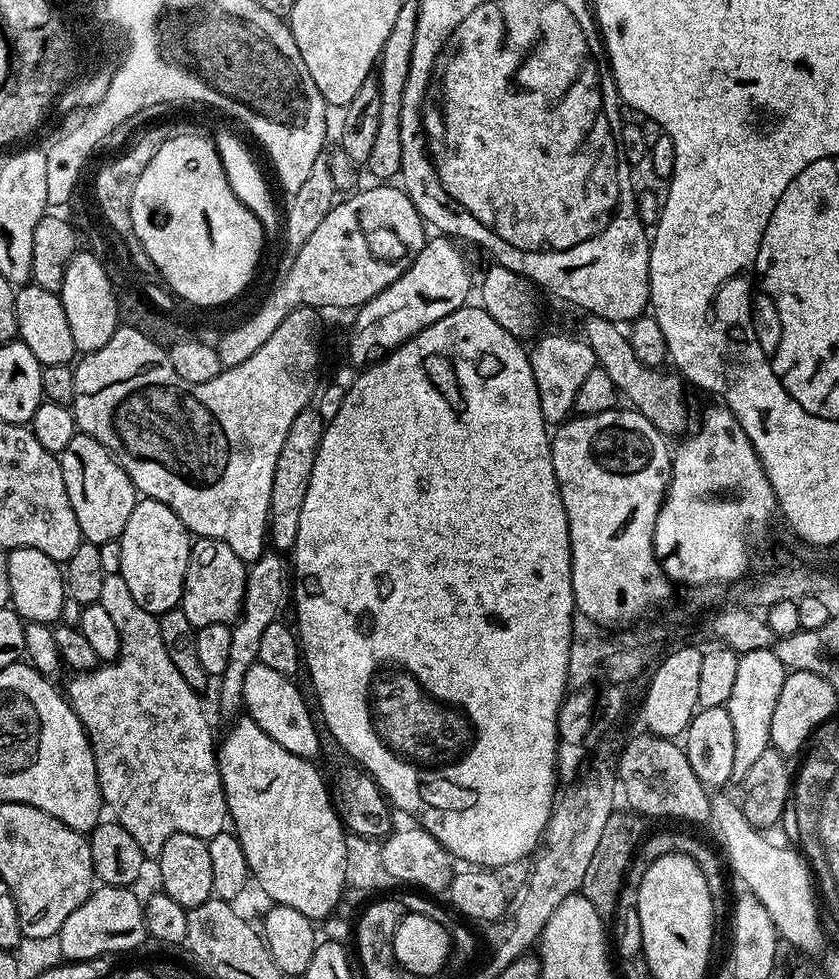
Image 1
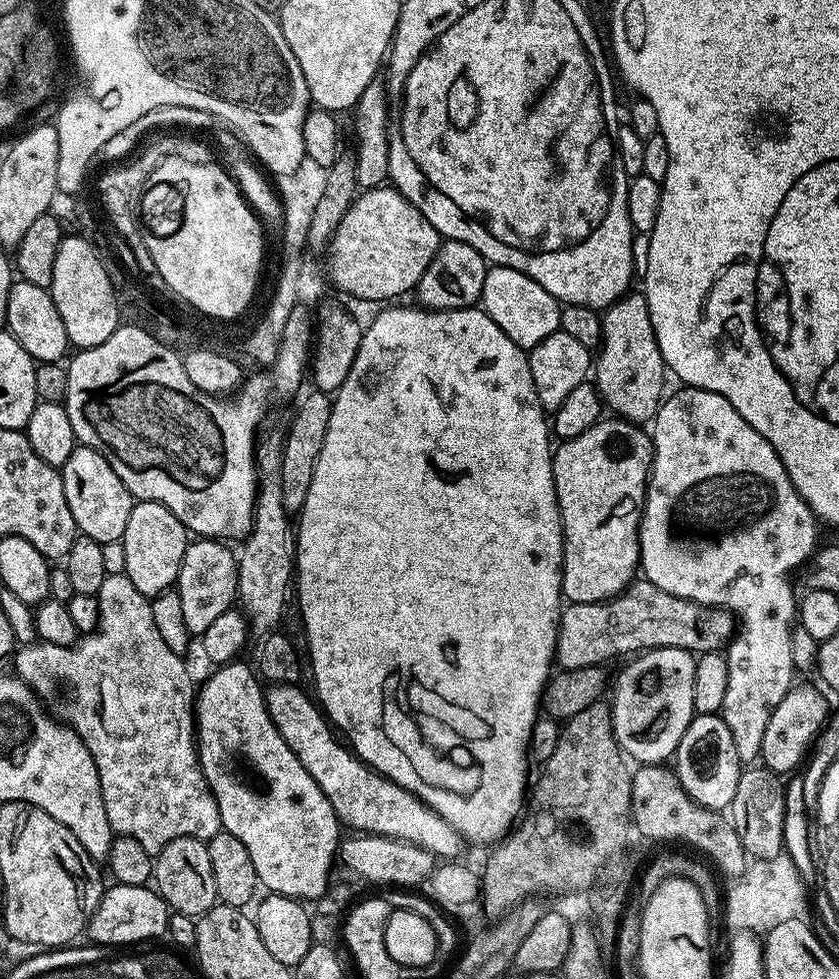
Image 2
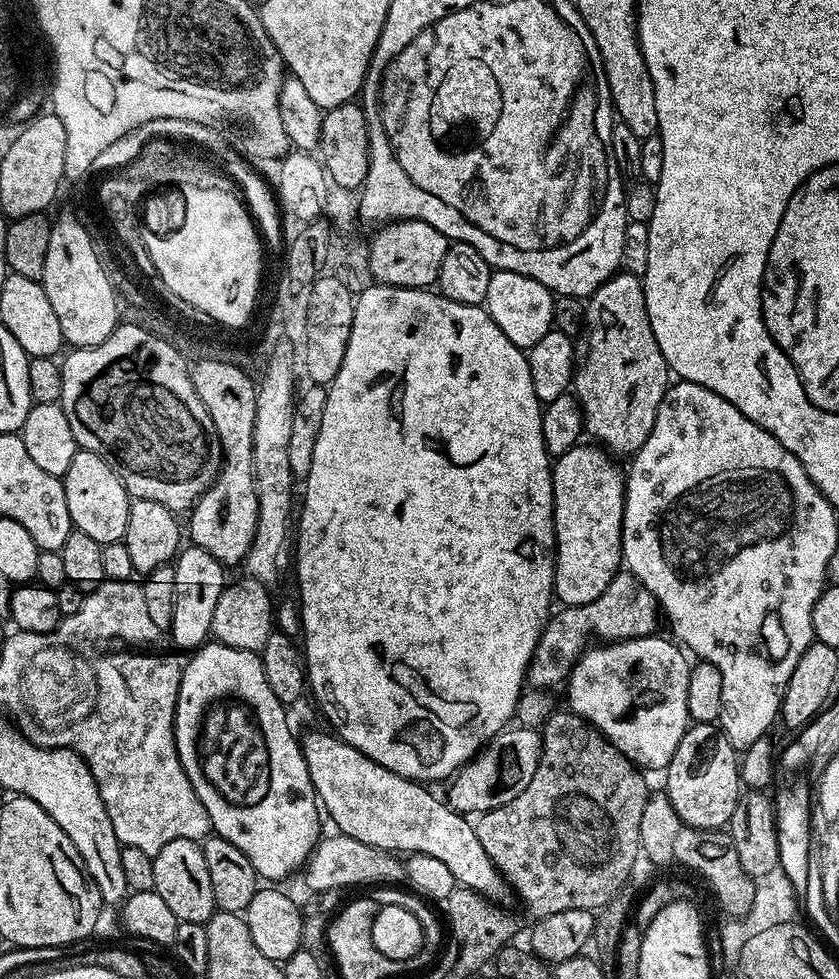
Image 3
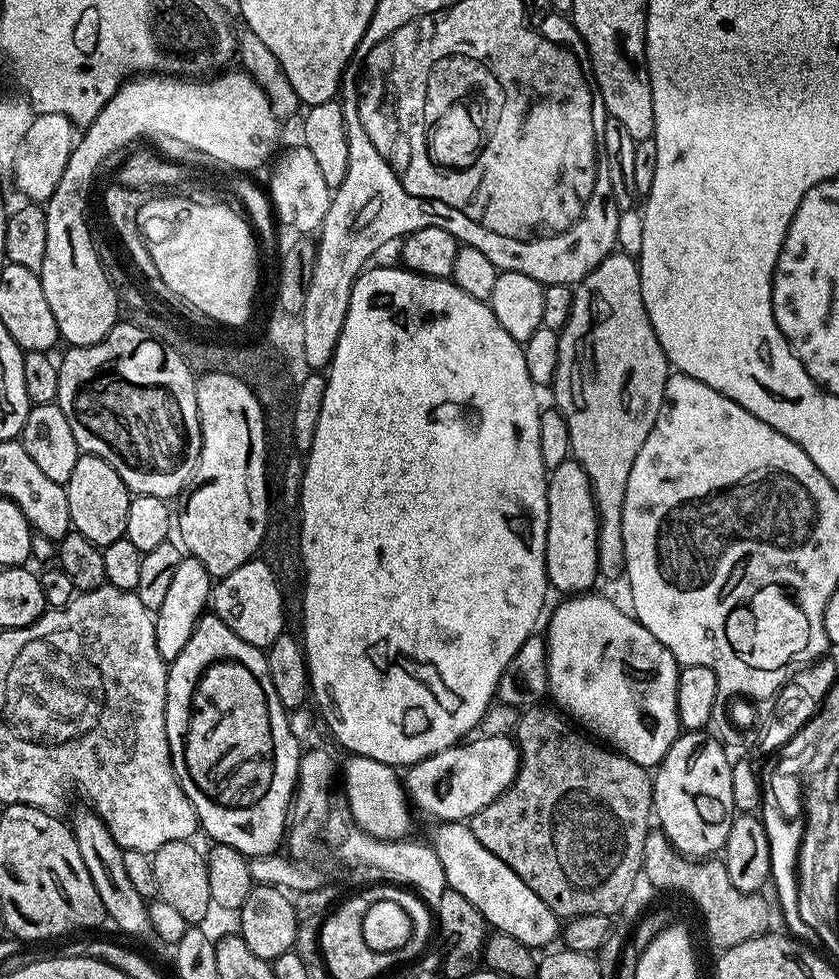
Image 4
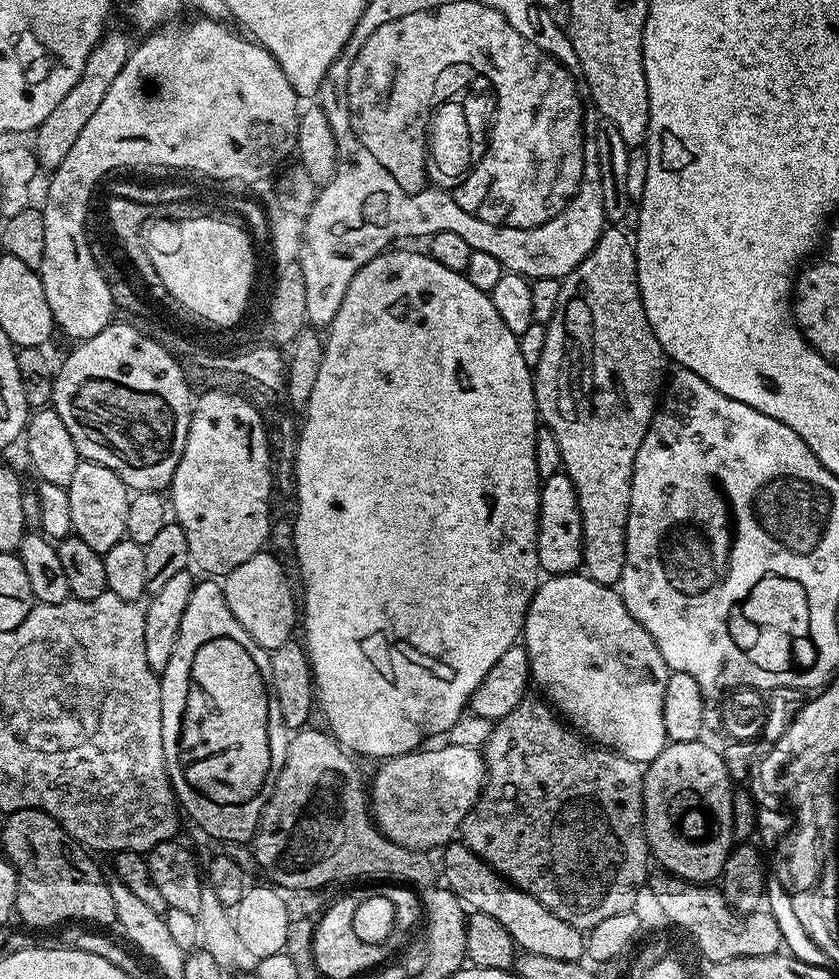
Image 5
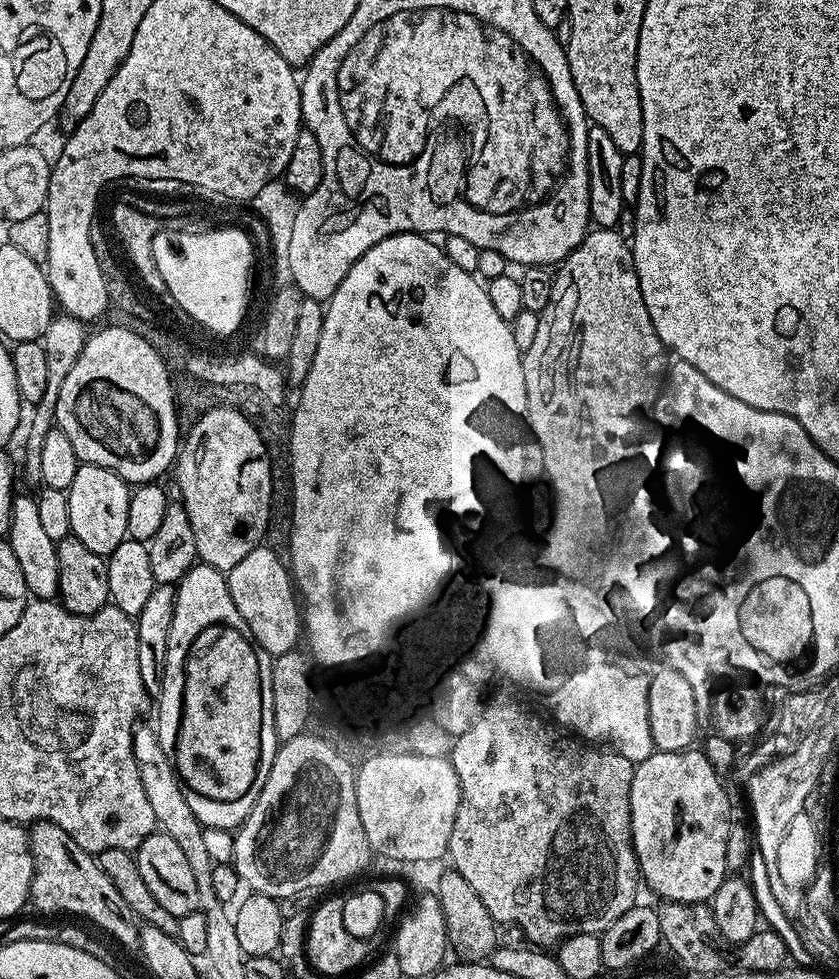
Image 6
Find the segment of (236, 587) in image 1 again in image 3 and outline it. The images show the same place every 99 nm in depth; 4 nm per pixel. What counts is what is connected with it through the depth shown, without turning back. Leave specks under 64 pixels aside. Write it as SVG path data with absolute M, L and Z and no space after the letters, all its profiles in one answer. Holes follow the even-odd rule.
M195 546L181 547L174 560L174 614L170 629L172 640L178 647L195 650L211 637L214 610L218 607L218 598L222 598L226 587L224 572L226 572L225 565L220 564L218 558L214 558L214 554Z

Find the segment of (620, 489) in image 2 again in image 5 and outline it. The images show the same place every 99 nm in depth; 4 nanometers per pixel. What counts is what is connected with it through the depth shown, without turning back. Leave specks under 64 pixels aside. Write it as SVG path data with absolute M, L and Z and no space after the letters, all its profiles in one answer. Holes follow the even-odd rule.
M567 472L543 477L540 486L540 525L538 526L538 562L541 573L567 576L581 567L584 559L584 531L576 488Z

